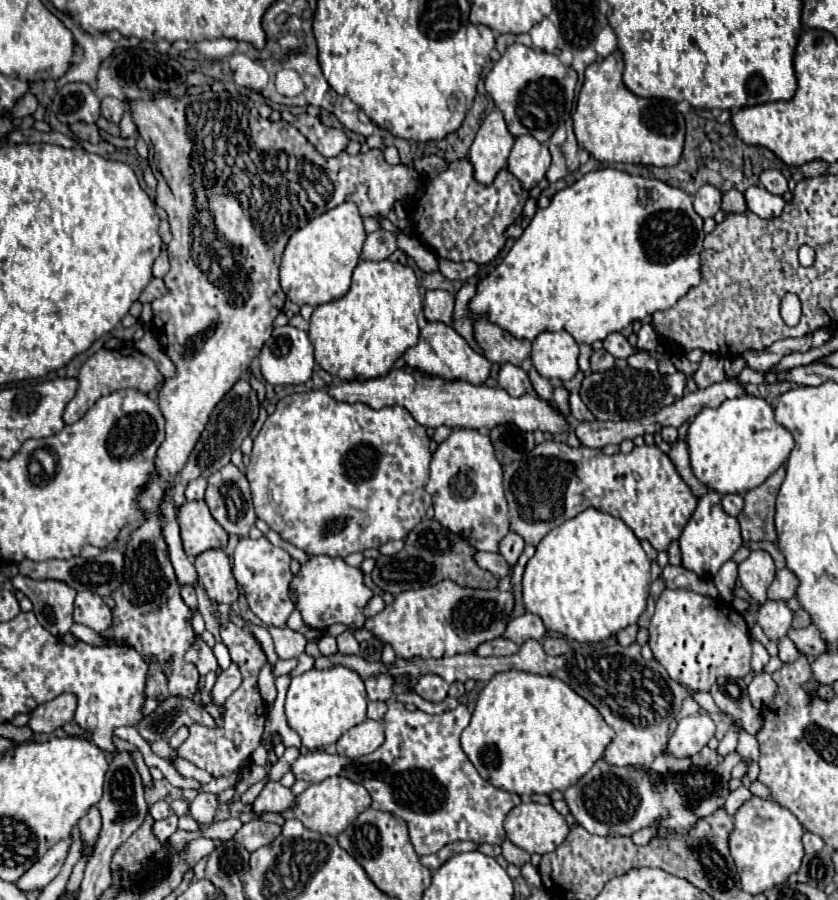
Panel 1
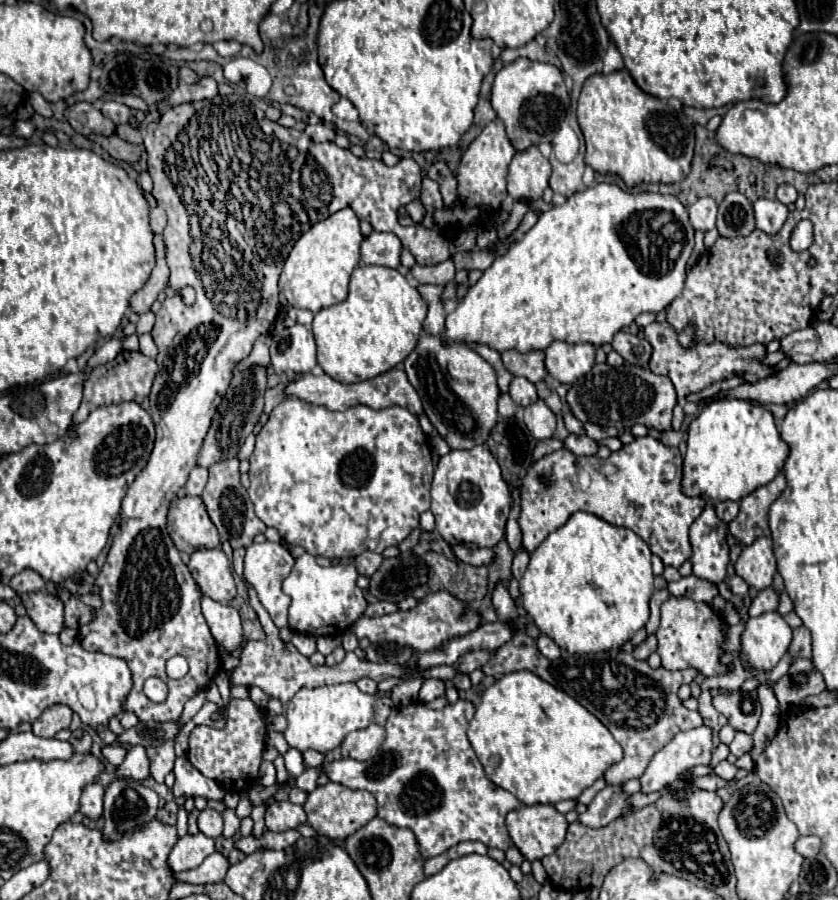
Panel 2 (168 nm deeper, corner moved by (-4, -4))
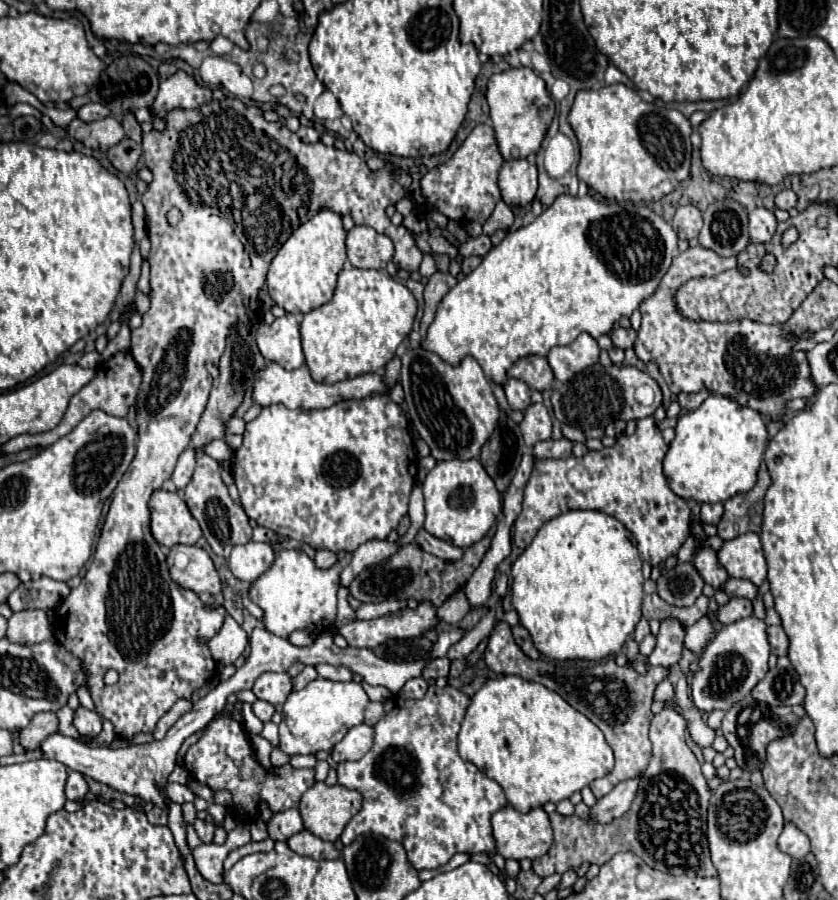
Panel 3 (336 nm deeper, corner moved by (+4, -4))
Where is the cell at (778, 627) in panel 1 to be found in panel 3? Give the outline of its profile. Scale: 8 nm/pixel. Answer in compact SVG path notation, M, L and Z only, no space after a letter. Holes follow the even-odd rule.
M749 616L723 626L699 658L701 670L691 680L695 706L705 712L729 710L733 704L743 700L761 678L765 678L769 672L769 654L771 646L767 640L767 624L763 620Z

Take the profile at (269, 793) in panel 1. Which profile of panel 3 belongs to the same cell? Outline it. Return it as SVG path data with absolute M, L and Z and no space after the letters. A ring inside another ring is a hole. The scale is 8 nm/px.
M295 808L277 812L267 822L267 832L269 832L269 838L273 838L273 840L287 840L289 836L293 836L301 830L303 830L303 822L301 822L299 810L295 810Z

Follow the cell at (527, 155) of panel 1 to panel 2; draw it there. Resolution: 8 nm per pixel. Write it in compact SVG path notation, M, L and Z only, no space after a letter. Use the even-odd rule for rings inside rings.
M537 146L525 152L517 152L509 164L507 192L513 200L533 202L543 196L551 176L551 164Z

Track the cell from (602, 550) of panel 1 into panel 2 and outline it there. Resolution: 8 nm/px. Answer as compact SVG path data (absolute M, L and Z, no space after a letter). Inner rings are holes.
M575 512L545 542L531 552L527 572L519 580L523 608L541 634L571 654L603 652L623 646L649 620L649 600L653 596L653 572L649 546L629 528L613 526L589 512Z

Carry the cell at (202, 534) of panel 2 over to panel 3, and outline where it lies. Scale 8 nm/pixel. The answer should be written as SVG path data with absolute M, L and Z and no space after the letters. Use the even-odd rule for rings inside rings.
M157 490L149 502L151 508L151 532L163 548L175 544L195 544L203 532L199 522L189 512L185 500L177 492Z

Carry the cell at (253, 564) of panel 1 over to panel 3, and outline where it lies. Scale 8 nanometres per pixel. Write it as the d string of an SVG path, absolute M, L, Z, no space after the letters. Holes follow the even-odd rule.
M251 540L247 544L233 548L233 552L229 556L229 568L235 578L253 582L273 564L273 558L275 558L275 554L269 544Z

